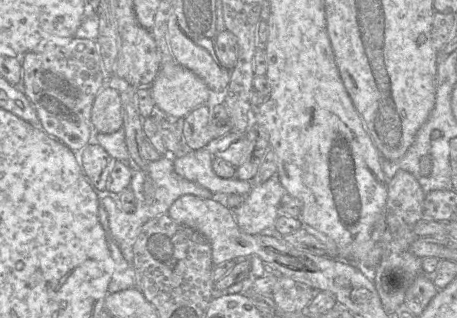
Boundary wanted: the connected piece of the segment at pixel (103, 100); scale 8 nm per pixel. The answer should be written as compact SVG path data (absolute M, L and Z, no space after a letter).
M105 86L97 94L92 109L91 123L98 133L111 134L123 127L120 92Z

